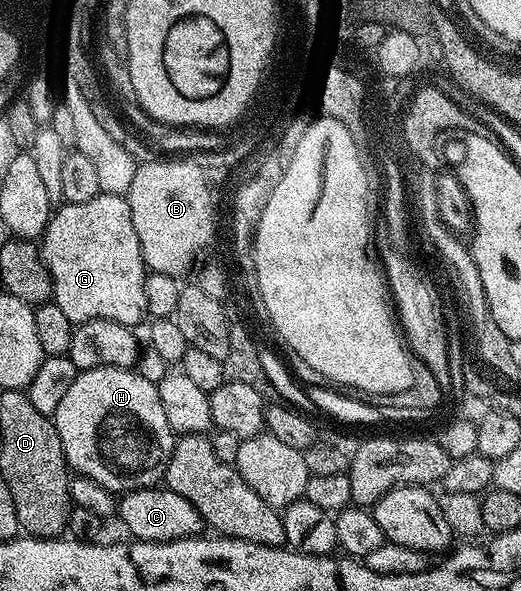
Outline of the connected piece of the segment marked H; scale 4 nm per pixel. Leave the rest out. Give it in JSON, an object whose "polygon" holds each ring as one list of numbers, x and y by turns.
{"polygon":[[99,367,79,372,74,385,70,385,70,390,62,396,62,401,58,404,54,416,54,422,58,429,58,437,62,437,62,449,69,468,77,475,90,477,90,481,98,481,98,485,102,485,102,489,110,489,113,493,127,493,157,486,163,480,172,451,176,447,177,436,170,429,170,421,166,421,166,409,160,404,157,384,151,383,146,377,140,375,138,370,131,367]]}

